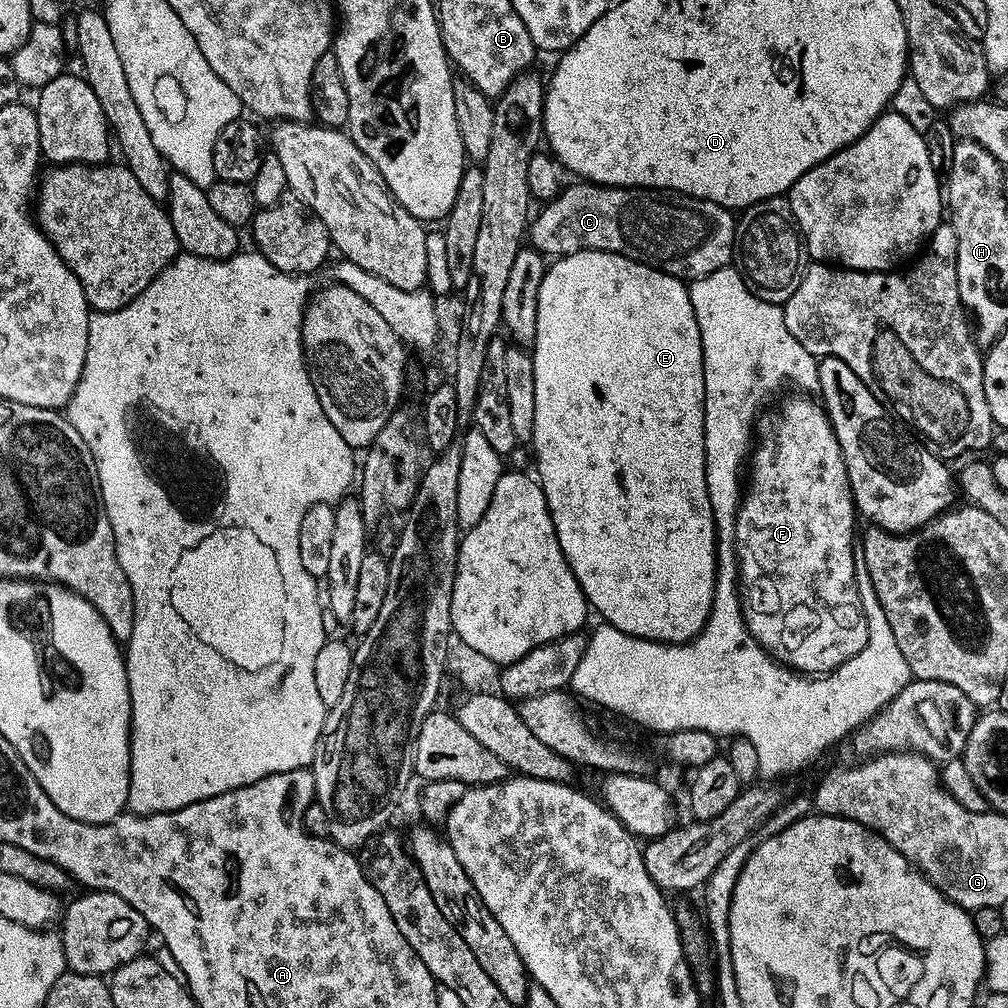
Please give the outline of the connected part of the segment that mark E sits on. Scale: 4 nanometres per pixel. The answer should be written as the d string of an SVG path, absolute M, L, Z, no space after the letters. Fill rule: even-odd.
M585 248L585 249L584 249L584 251L582 251L582 252L575 252L575 253L574 253L574 254L570 254L570 255L569 255L569 256L562 256L562 257L559 257L559 258L556 258L556 259L553 259L553 260L552 260L552 261L551 261L551 263L549 263L549 264L548 264L548 265L547 265L547 268L546 268L546 271L545 271L545 274L544 274L544 277L543 277L543 278L542 278L542 286L541 286L541 287L540 287L540 289L539 289L539 290L538 290L538 326L537 326L537 327L536 327L536 340L535 340L535 341L534 341L534 343L533 343L533 344L531 344L531 346L530 346L530 355L531 355L531 358L532 358L532 365L533 365L533 366L534 366L534 426L533 426L533 427L532 427L532 439L531 439L531 441L530 441L530 447L532 447L532 448L533 448L533 450L534 450L534 451L536 451L536 472L537 472L537 473L536 473L536 472L535 472L535 475L536 475L536 476L537 476L537 477L538 477L538 483L539 483L539 485L540 485L540 489L542 489L542 490L543 490L543 491L544 491L544 497L545 497L545 498L546 498L546 502L547 502L547 503L548 503L548 509L549 509L549 510L550 510L550 511L552 511L552 521L553 521L553 522L554 522L554 530L555 530L555 531L556 531L556 537L557 537L557 538L558 538L558 542L559 542L559 543L560 543L560 549L561 549L561 550L562 550L562 554L563 554L563 555L564 555L564 557L565 557L565 558L566 558L566 562L567 562L567 563L568 563L568 565L569 565L569 566L570 566L570 570L571 570L571 571L572 571L572 573L573 573L573 574L575 574L575 575L576 575L576 581L578 581L578 583L579 583L579 584L580 584L580 589L582 589L582 590L583 590L583 592L584 592L584 597L585 597L585 598L587 598L587 600L588 600L588 602L589 602L589 605L591 605L591 607L592 607L592 608L593 608L593 609L595 609L595 611L596 611L596 608L597 608L597 610L598 610L598 611L600 611L600 612L601 612L601 614L602 614L602 615L604 615L604 617L602 617L602 620L603 620L603 623L605 623L605 624L612 624L612 625L614 625L614 627L615 627L615 628L617 628L617 629L618 629L618 630L622 630L622 631L623 631L623 632L625 632L625 633L626 633L626 635L628 635L628 636L637 636L637 637L638 637L638 638L642 638L642 639L643 639L643 640L658 640L658 641L660 641L660 643L661 643L661 644L686 644L686 643L688 643L688 641L689 641L689 640L692 640L692 639L694 639L694 638L695 638L695 637L696 637L696 636L697 636L697 635L698 635L698 633L700 633L700 631L702 631L702 630L703 630L703 628L704 628L704 624L705 624L705 622L706 622L706 621L707 621L707 620L708 620L708 615L709 615L709 614L710 614L710 610L711 610L711 609L712 609L712 599L713 599L713 598L714 598L714 590L715 590L715 589L716 589L716 523L715 523L715 522L714 522L714 510L713 510L713 509L712 509L712 507L711 507L711 506L710 506L710 494L709 494L709 493L708 493L708 491L707 491L707 490L706 490L706 458L705 458L705 457L704 457L704 355L703 355L703 354L702 354L702 338L701 338L701 337L700 337L700 331L699 331L699 330L698 330L698 322L697 322L697 321L696 321L696 315L695 315L695 314L694 314L694 306L693 306L693 305L692 305L692 303L691 303L691 302L690 302L690 294L689 294L689 293L688 293L688 284L687 284L687 283L685 283L685 281L683 281L683 280L680 280L680 279L678 279L678 277L677 277L677 276L672 276L672 275L671 275L671 274L669 274L669 273L668 273L668 272L660 272L660 271L658 271L658 270L657 270L657 268L649 268L649 267L648 267L648 265L647 265L647 264L640 264L640 263L639 263L639 262L638 262L638 261L637 261L637 260L627 260L627 259L626 259L626 257L625 257L625 256L621 256L621 255L620 255L620 253L619 253L619 252L599 252L599 251L598 251L598 250L590 250L590 249L589 249L589 248Z

